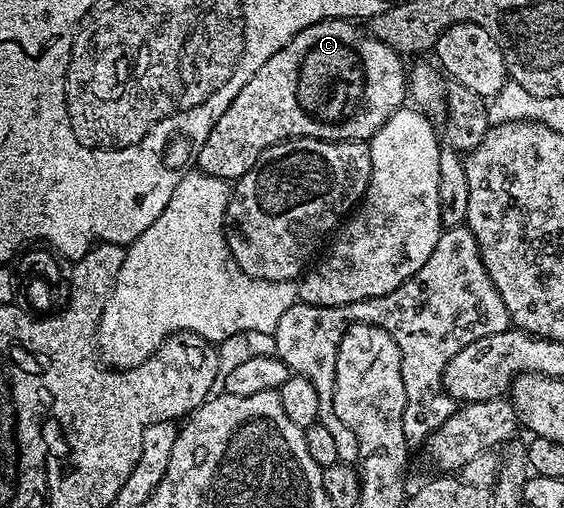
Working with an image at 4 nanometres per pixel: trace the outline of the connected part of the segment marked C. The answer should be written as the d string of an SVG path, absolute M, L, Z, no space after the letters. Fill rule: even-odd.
M332 17L329 21L313 23L302 29L297 35L293 35L291 41L285 43L285 47L281 47L281 51L277 51L277 55L270 57L261 67L261 71L257 71L257 75L253 75L253 79L249 79L249 83L245 83L245 87L241 87L241 91L237 91L237 99L233 99L233 103L229 103L225 115L221 115L221 119L215 121L213 131L205 139L203 146L197 150L198 172L219 177L228 183L234 182L243 177L245 171L249 171L255 166L261 151L265 151L270 145L275 145L278 141L288 141L291 137L312 137L322 141L370 142L372 135L385 123L385 119L389 119L389 115L393 115L404 104L407 97L407 75L405 64L403 65L404 58L400 54L394 53L388 45L371 36L370 32L363 30L362 33L355 25L358 24L354 20Z

